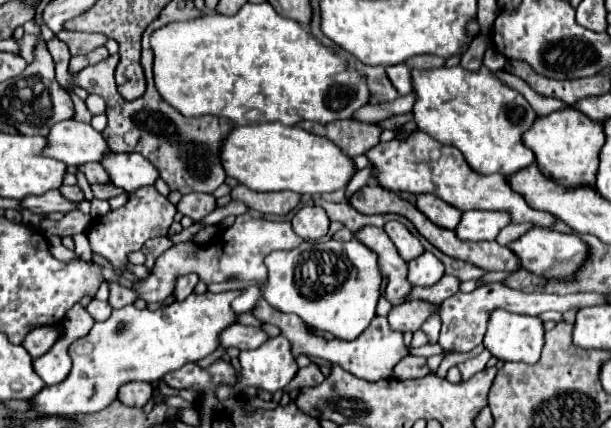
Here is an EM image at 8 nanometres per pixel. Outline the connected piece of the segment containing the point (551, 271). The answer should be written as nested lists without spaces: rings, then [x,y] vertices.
[[[536,227],[524,233],[508,247],[514,253],[518,253],[522,269],[528,269],[530,273],[536,273],[538,277],[544,277],[544,279],[560,279],[560,281],[570,281],[590,257],[590,245],[584,243],[578,235],[558,233],[552,229],[536,229]]]

